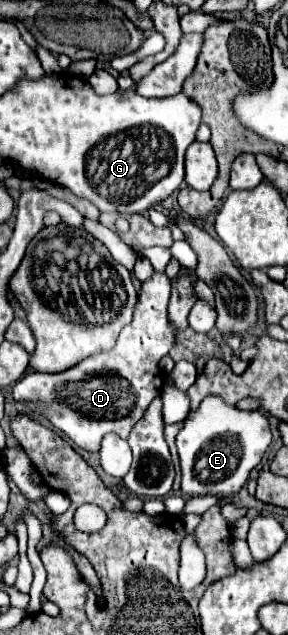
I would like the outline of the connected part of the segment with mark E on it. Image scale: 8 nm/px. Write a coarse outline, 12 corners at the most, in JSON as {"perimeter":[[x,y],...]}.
{"perimeter":[[208,395],[176,435],[182,491],[236,495],[272,433]]}

